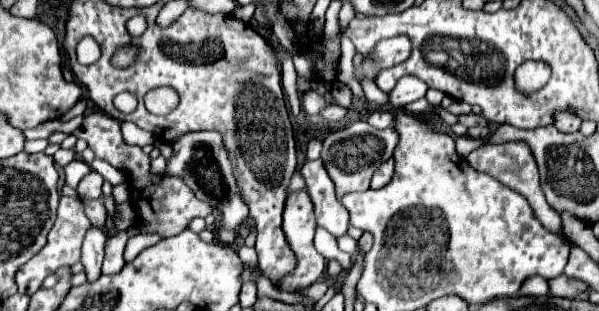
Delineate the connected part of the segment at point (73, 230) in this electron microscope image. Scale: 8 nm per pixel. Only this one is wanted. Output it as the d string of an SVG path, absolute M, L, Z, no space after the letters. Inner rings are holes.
M61 197L59 201L59 211L57 211L57 219L53 229L49 231L47 237L47 245L31 259L27 261L19 271L17 271L17 285L19 285L19 293L23 295L33 295L45 281L47 275L55 273L59 267L63 265L75 265L81 259L81 243L83 243L83 235L87 233L87 229L91 227L87 215L83 213L83 205L79 199L73 197Z

